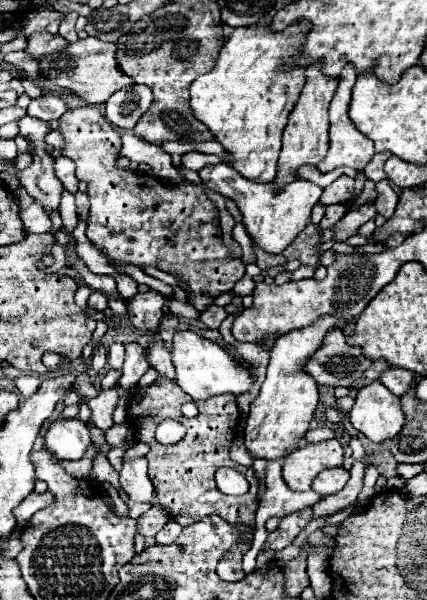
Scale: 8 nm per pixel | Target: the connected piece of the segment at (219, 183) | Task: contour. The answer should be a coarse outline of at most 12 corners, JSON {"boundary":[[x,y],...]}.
{"boundary":[[225,163],[203,167],[211,191],[237,205],[249,237],[283,253],[307,227],[321,191],[297,179],[245,181]]}

